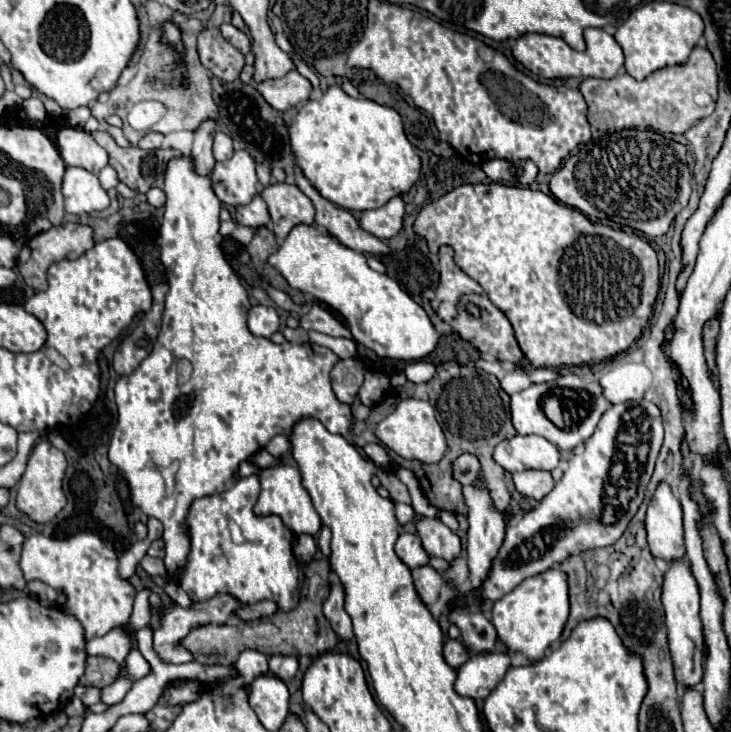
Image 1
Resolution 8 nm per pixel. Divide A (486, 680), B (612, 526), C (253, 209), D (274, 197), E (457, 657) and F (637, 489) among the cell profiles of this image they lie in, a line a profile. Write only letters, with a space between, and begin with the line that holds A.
A
B F
C
D
E

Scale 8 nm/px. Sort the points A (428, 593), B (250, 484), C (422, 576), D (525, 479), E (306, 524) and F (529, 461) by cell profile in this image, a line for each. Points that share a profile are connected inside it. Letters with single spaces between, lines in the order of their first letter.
A C
B
D
E
F

